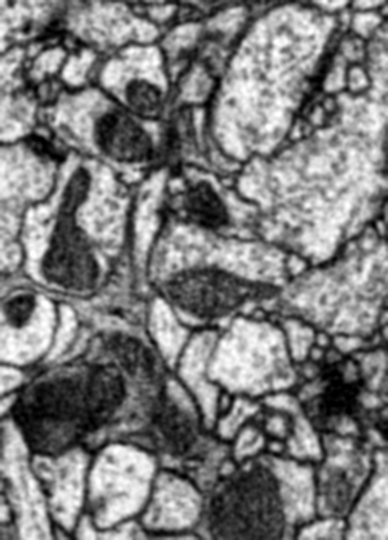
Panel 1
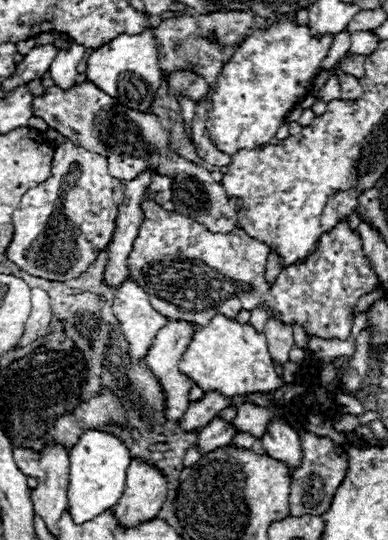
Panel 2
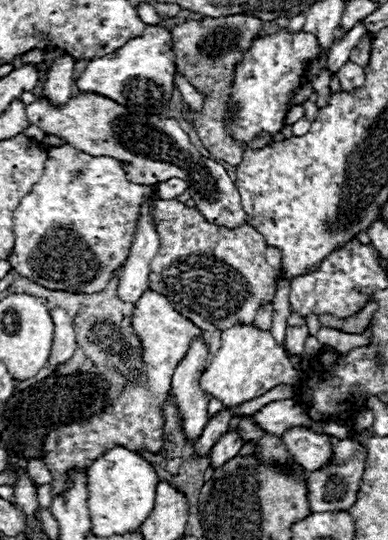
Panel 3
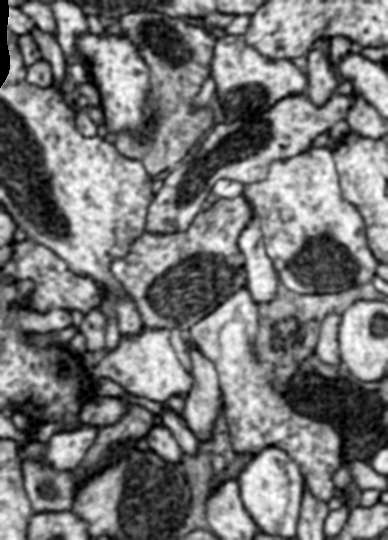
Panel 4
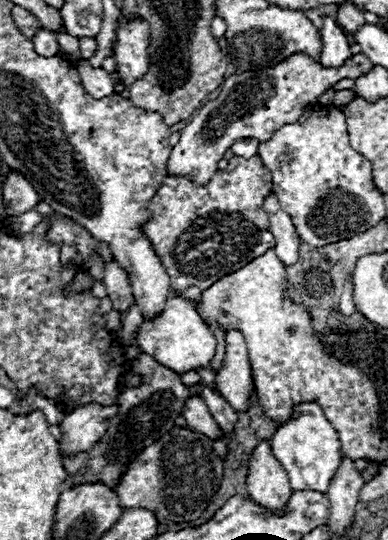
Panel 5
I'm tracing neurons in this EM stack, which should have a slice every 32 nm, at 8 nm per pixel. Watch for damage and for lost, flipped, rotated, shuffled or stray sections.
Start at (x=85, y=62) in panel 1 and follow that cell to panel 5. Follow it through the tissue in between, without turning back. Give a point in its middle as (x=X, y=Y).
(x=336, y=49)

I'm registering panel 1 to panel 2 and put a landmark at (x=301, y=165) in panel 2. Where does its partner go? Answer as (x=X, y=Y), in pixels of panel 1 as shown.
(x=320, y=171)

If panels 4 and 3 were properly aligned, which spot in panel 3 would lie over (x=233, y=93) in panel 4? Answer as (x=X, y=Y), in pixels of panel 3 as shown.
(x=156, y=85)

